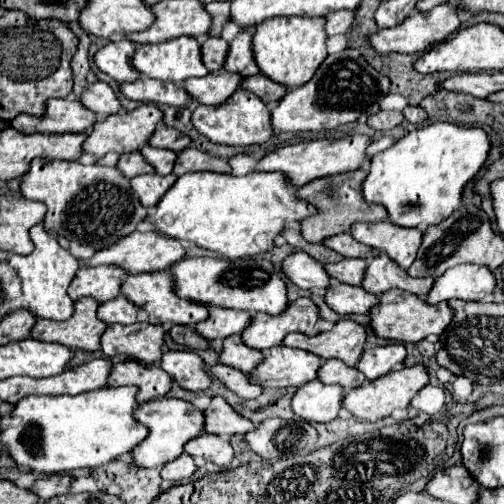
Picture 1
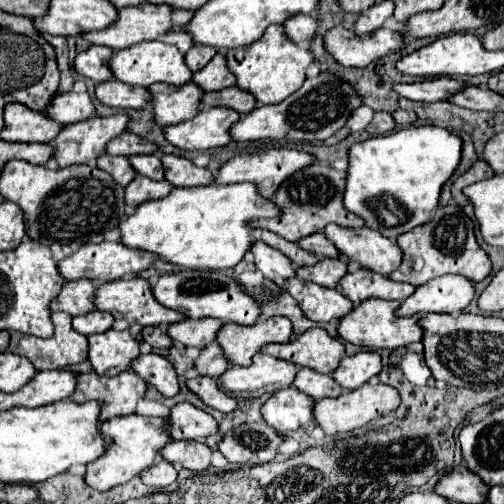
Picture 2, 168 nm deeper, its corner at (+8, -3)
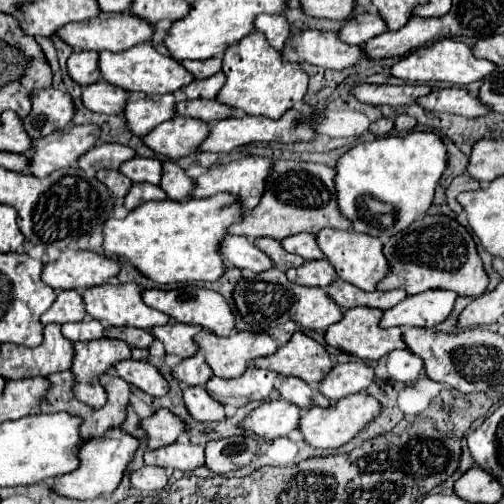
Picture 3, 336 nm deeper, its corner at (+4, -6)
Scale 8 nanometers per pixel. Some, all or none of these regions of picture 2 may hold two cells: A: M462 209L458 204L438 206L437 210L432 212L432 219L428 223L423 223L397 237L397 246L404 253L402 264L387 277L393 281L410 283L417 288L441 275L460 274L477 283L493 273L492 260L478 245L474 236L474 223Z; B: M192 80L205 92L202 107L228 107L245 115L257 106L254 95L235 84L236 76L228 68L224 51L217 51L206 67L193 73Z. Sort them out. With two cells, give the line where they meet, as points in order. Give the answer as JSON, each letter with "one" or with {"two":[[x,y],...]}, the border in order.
{"A":"one","B":{"two":[[234,85],[219,89],[205,92]]}}

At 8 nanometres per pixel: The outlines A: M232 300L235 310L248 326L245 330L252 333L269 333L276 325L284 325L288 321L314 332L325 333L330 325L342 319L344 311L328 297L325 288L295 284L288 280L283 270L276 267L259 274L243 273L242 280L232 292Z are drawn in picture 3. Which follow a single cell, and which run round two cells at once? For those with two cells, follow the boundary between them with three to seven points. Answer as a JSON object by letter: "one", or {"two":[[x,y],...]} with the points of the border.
{"A":"one"}

